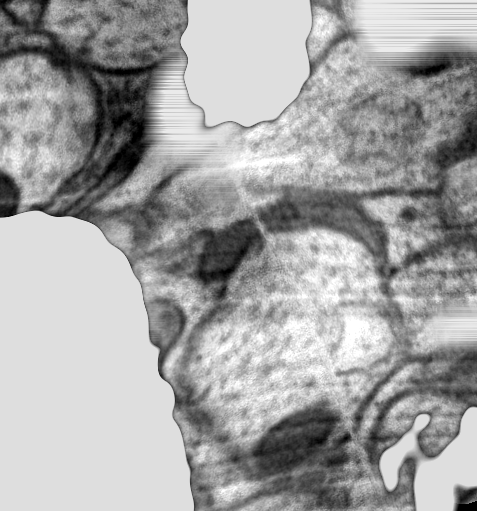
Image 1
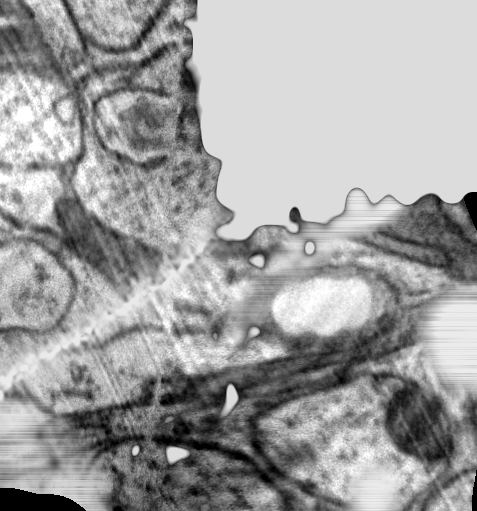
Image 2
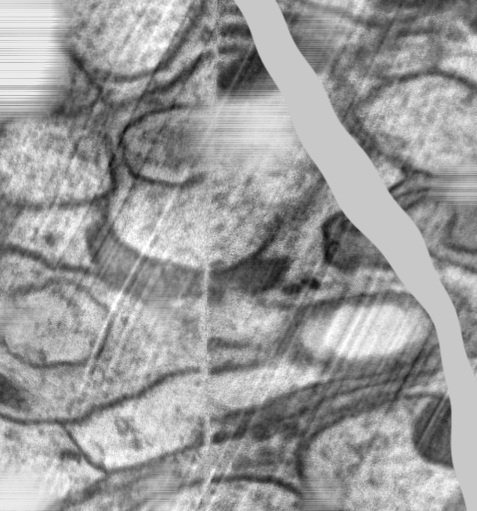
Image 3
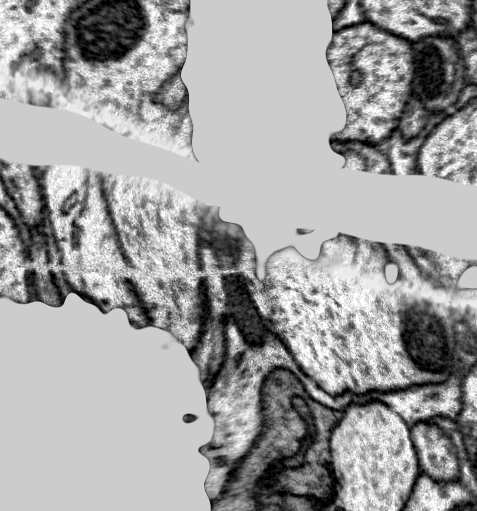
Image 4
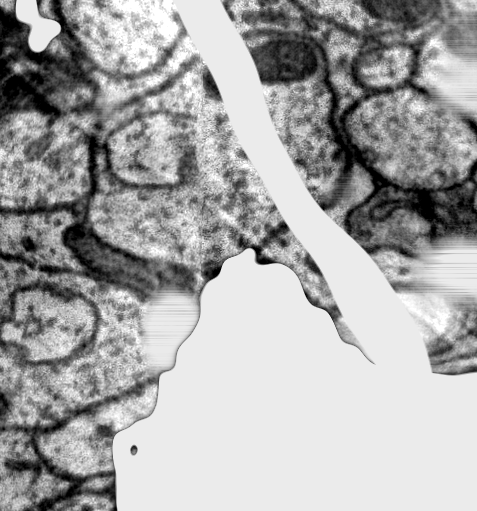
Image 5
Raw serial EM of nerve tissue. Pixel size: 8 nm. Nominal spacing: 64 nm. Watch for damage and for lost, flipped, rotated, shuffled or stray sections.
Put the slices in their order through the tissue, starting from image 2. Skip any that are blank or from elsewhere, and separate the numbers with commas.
2, 3, 5, 1, 4

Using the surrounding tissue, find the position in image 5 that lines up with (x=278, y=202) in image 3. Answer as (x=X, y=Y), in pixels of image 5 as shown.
(x=267, y=205)

